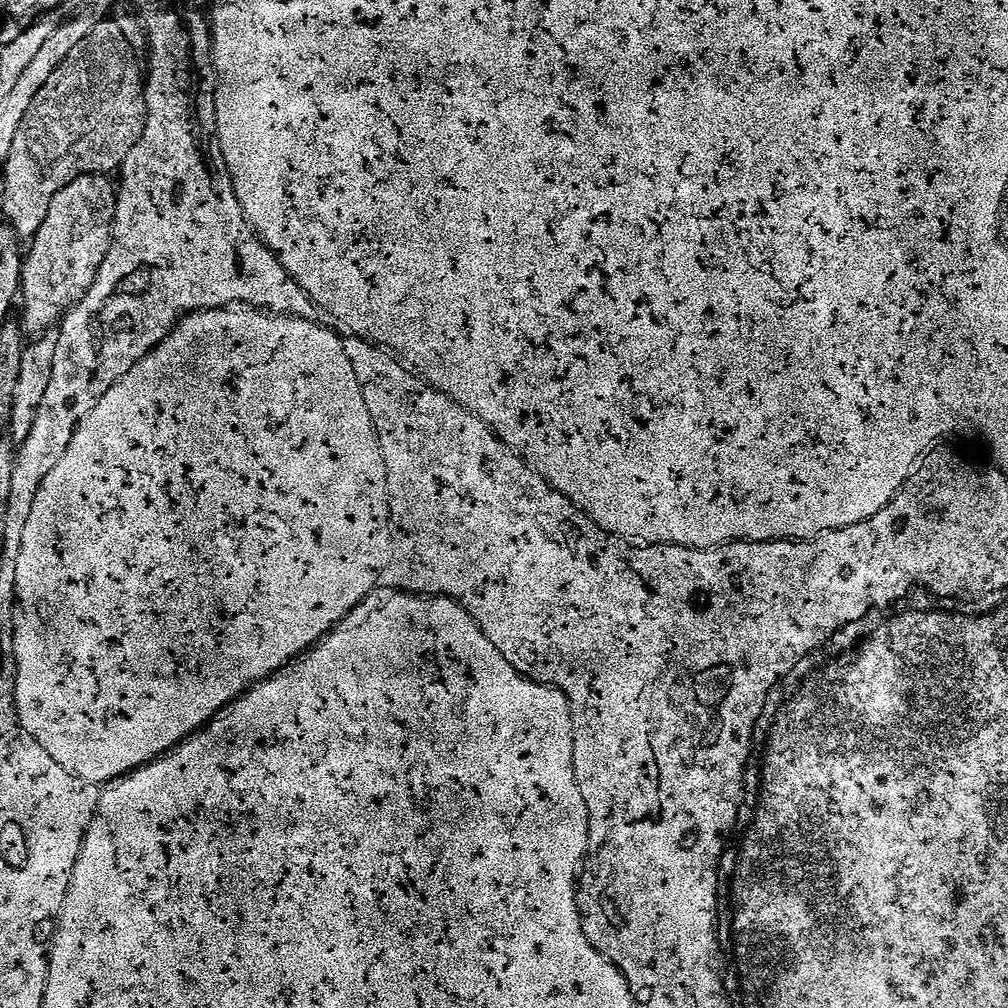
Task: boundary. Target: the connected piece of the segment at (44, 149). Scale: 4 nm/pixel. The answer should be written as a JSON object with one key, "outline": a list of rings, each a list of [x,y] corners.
{"outline":[[[112,18],[101,21],[79,42],[68,57],[50,75],[33,104],[26,110],[22,124],[14,137],[8,160],[2,164],[5,202],[2,211],[7,227],[16,231],[21,241],[31,242],[38,234],[50,202],[79,176],[112,174],[122,167],[130,150],[138,146],[148,121],[146,72],[142,60],[136,57],[128,36]]]}

